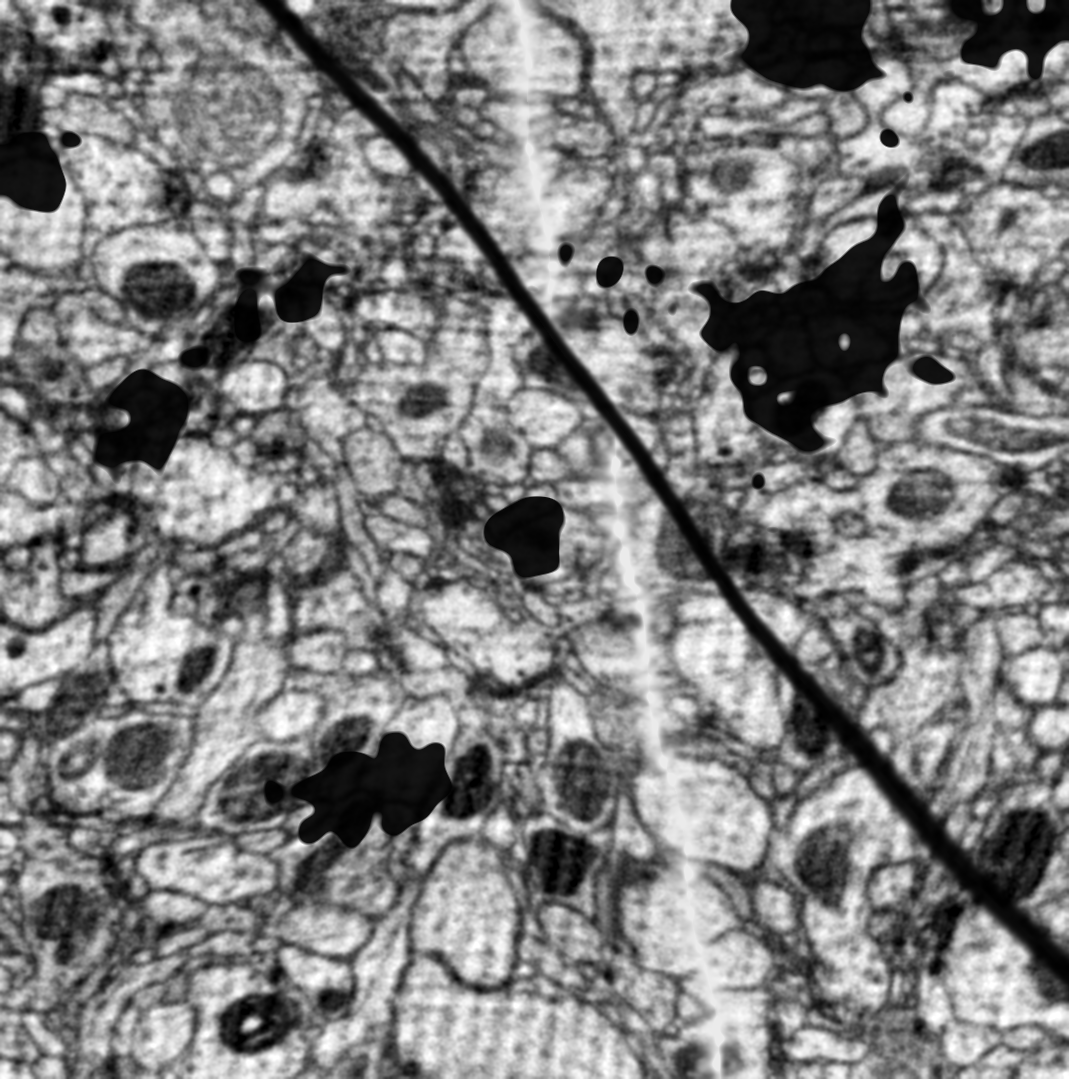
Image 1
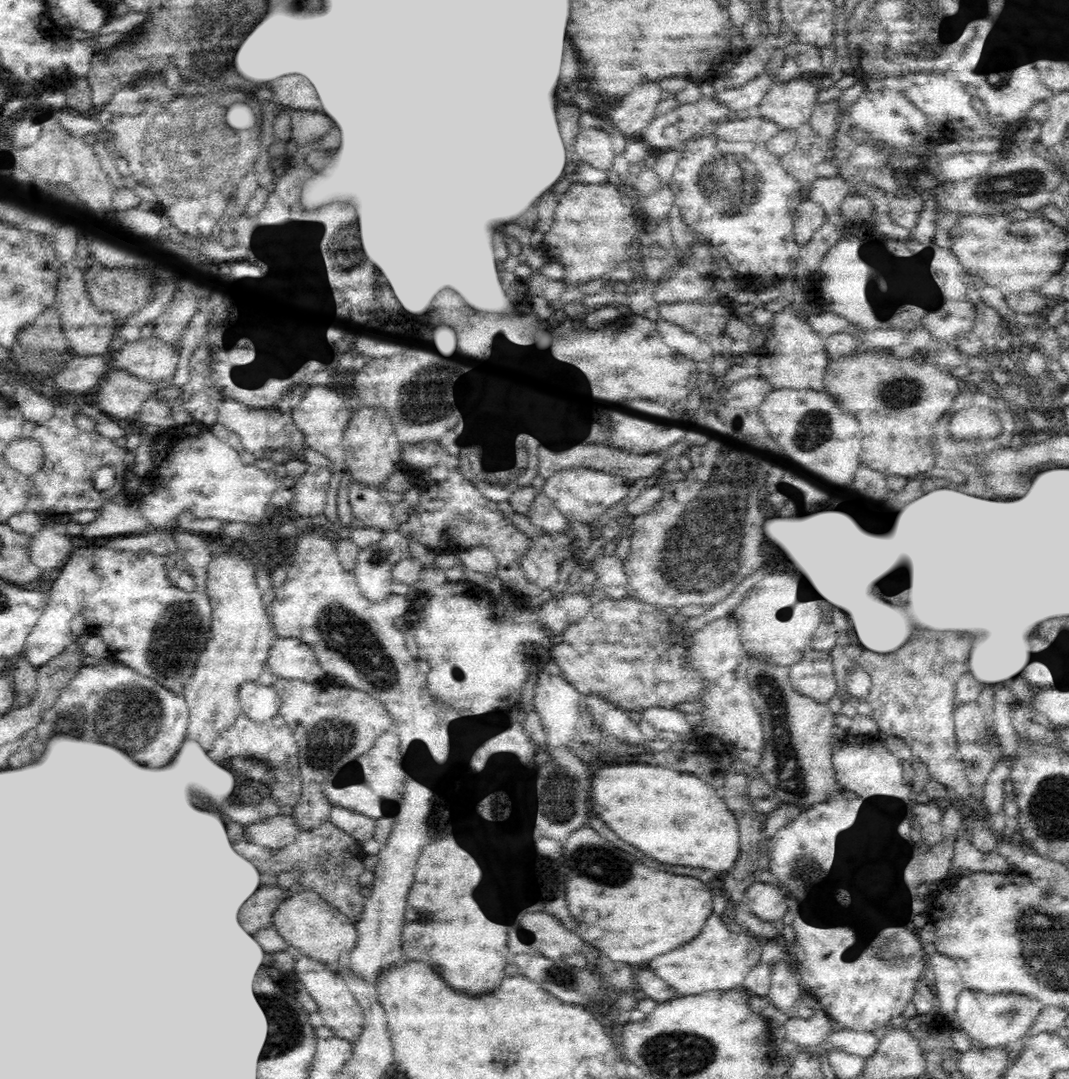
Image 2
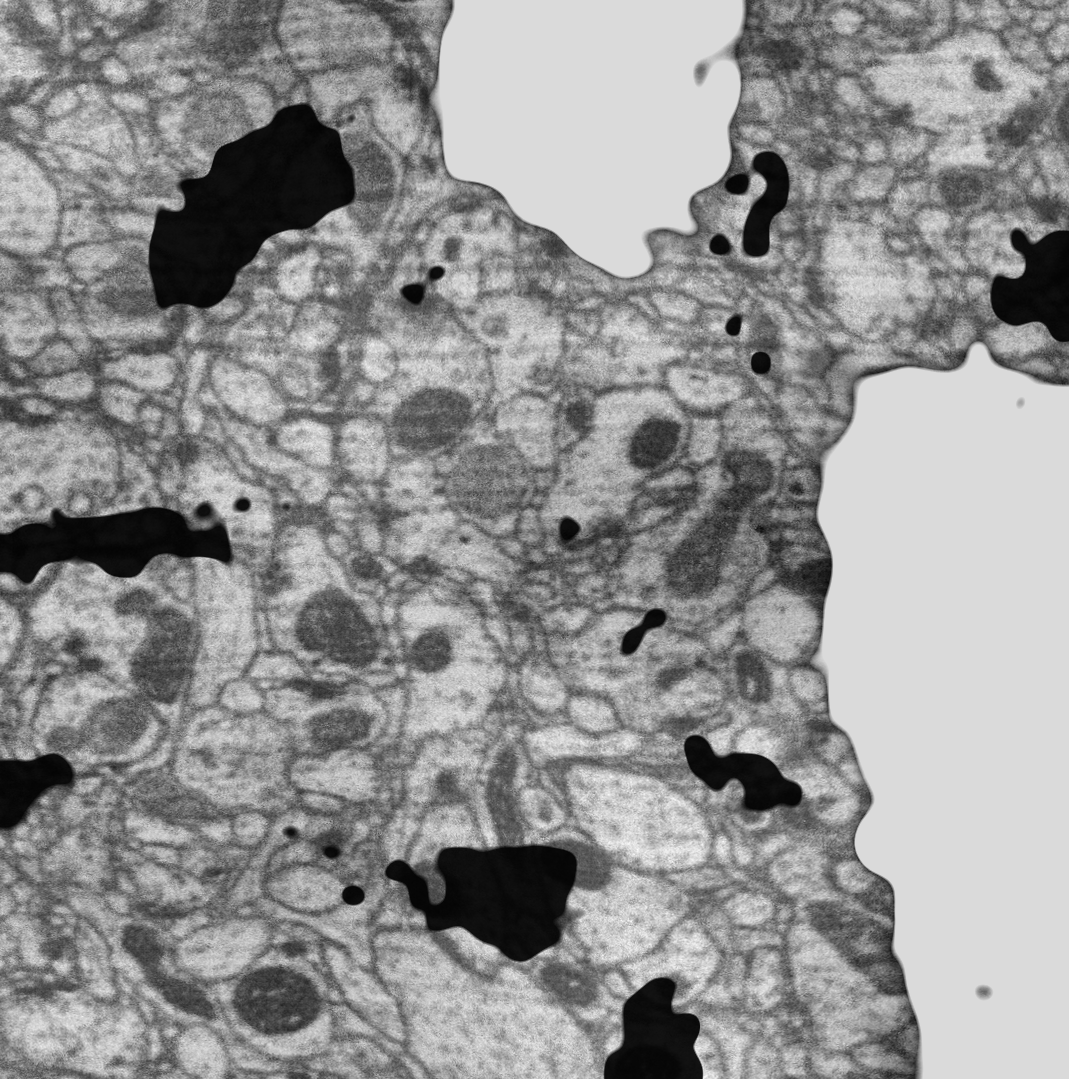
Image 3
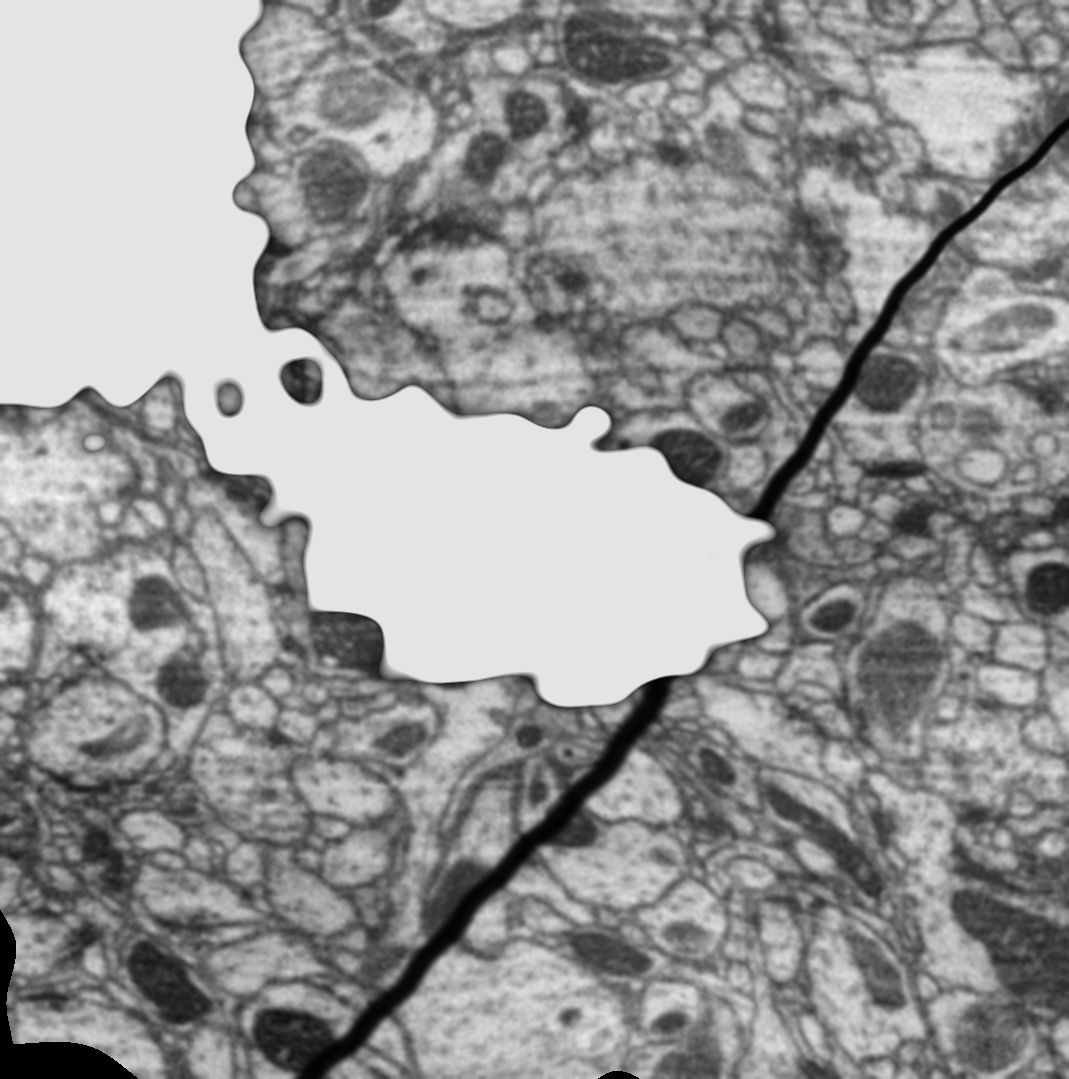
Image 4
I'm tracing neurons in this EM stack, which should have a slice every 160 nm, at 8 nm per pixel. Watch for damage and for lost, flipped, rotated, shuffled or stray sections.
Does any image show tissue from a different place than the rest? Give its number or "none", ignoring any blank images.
none

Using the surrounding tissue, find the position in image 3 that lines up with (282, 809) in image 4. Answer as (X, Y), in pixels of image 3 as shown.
(257, 789)

